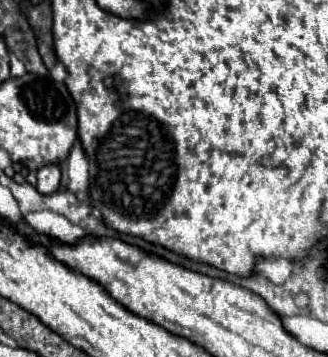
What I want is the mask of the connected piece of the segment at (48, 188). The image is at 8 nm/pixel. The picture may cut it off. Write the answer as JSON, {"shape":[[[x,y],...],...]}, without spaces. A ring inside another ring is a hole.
{"shape":[[[47,164],[47,166],[37,170],[37,190],[41,194],[57,192],[59,180],[61,180],[61,172],[59,172],[57,164]]]}

